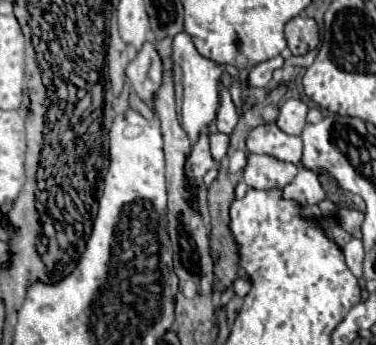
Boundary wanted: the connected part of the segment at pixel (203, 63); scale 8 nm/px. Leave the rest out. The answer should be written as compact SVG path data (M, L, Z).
M186 32L174 36L172 44L172 60L174 60L174 86L176 86L176 104L180 108L180 124L186 130L190 142L198 140L198 136L216 120L216 112L220 106L218 98L218 80L222 74L222 66L212 60L200 56Z

